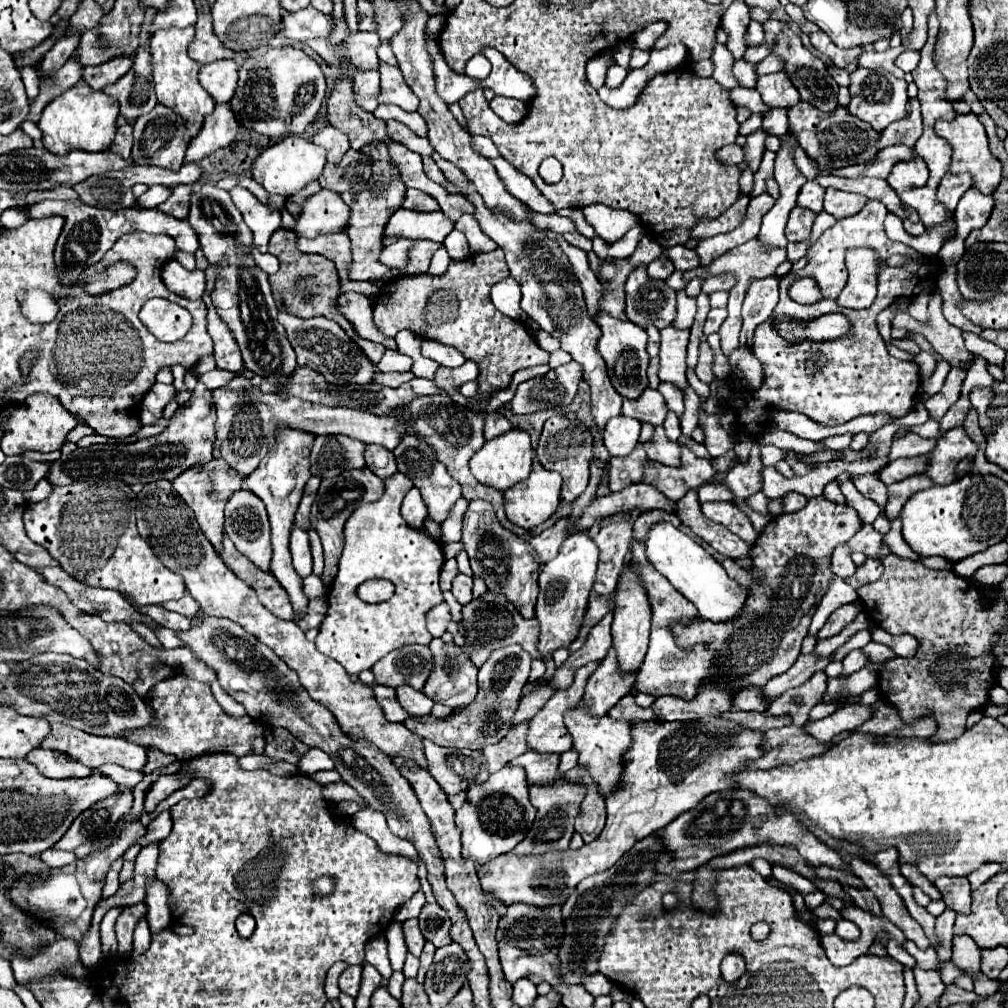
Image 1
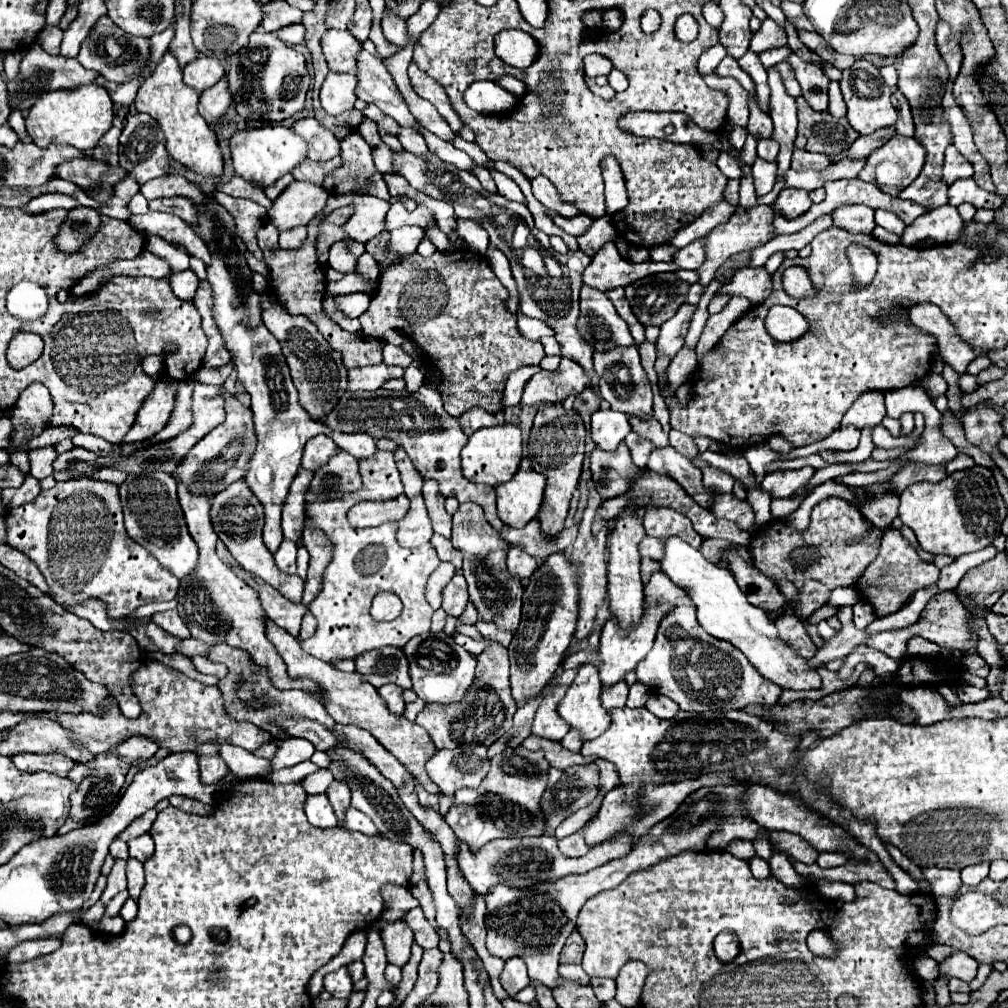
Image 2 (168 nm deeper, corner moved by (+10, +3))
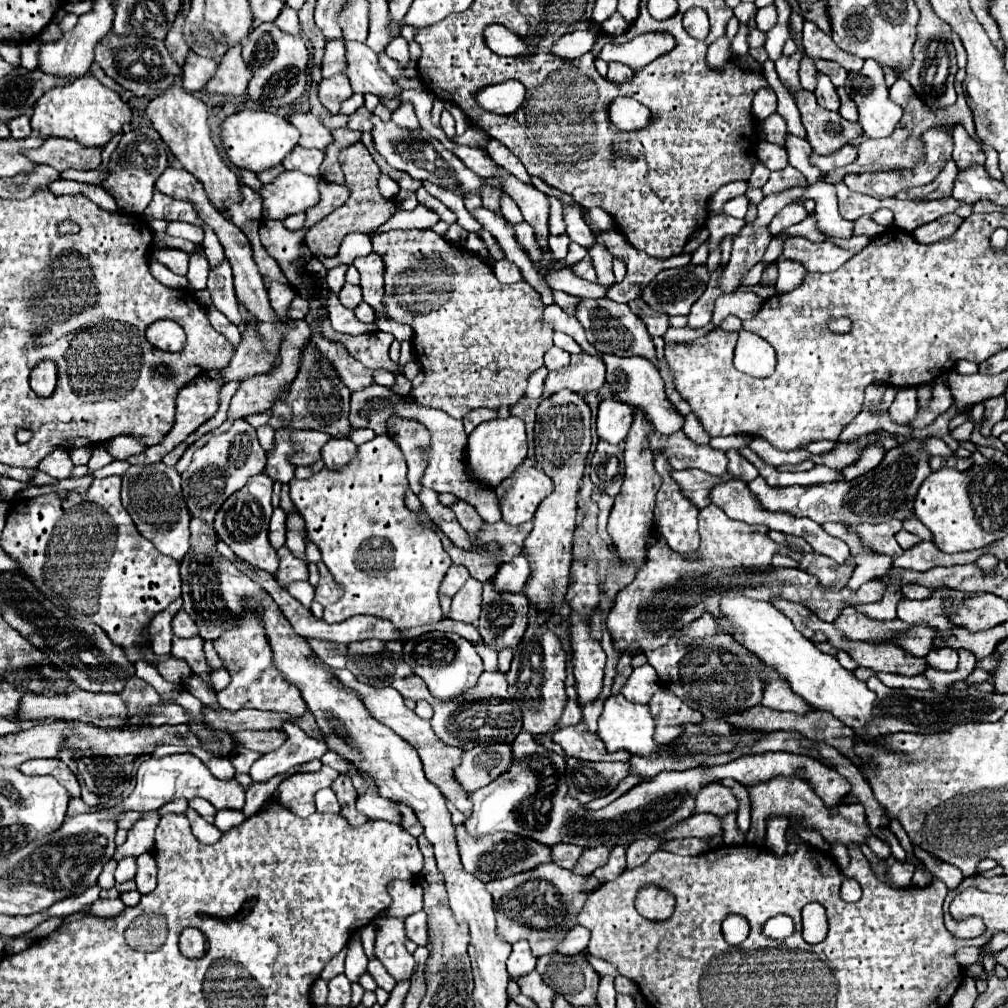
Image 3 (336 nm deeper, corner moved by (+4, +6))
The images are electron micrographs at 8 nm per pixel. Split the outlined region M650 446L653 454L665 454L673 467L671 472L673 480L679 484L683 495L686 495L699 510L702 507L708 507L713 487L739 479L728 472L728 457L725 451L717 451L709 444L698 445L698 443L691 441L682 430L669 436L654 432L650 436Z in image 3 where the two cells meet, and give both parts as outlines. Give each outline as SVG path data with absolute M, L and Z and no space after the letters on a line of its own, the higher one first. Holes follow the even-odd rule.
M682 430L669 436L654 432L650 446L653 454L665 454L673 470L700 470L717 476L728 472L725 451L717 451L709 444L698 445Z
M673 470L671 475L679 484L683 495L686 495L699 510L708 507L713 487L739 479L729 472L717 476L700 470Z

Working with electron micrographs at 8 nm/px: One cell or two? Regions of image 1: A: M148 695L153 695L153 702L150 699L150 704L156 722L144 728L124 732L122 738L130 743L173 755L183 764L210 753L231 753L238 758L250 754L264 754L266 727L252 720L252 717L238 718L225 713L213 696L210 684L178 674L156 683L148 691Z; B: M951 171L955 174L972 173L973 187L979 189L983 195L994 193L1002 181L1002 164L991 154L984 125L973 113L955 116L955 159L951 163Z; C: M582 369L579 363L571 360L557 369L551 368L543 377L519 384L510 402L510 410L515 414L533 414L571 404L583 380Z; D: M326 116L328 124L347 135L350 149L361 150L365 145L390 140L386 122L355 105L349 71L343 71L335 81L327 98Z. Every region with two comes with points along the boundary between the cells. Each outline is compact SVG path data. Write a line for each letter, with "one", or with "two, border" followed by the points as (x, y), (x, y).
A: one
B: one
C: one
D: one

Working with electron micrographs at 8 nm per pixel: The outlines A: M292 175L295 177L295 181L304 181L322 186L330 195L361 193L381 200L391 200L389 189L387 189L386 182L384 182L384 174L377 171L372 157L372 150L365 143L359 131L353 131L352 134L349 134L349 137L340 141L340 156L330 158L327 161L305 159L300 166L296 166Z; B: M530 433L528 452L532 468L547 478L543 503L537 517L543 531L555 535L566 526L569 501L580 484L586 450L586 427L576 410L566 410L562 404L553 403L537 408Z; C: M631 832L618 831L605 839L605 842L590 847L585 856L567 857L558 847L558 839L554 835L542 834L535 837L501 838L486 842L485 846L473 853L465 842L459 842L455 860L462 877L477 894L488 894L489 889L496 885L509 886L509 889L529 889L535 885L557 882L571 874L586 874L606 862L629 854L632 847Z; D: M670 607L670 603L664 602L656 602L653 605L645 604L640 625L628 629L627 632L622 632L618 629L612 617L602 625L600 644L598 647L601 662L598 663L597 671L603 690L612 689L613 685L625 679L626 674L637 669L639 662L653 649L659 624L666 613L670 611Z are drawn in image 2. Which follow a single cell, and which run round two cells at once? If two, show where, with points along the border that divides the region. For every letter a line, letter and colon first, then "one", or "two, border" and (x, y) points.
A: two, border (340, 155), (343, 164), (331, 172), (322, 181), (322, 185)
B: one
C: one
D: one

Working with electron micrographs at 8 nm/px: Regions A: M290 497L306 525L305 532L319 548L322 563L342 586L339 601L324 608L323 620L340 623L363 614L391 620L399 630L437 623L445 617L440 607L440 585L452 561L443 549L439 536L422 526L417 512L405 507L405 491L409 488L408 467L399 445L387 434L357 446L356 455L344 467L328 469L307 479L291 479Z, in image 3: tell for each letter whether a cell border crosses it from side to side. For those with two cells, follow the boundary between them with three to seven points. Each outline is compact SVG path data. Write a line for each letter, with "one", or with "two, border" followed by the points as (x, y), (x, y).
A: one

